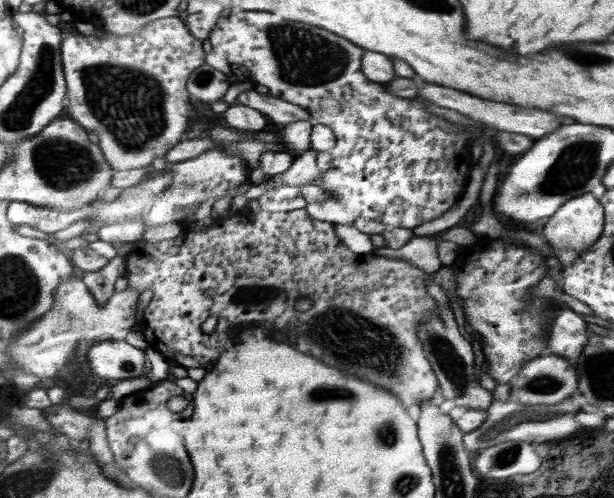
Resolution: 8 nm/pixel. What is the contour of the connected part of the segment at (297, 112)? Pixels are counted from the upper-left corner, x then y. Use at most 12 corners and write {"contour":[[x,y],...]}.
{"contour":[[255,89],[236,103],[259,110],[269,121],[287,125],[314,121],[308,110]]}

